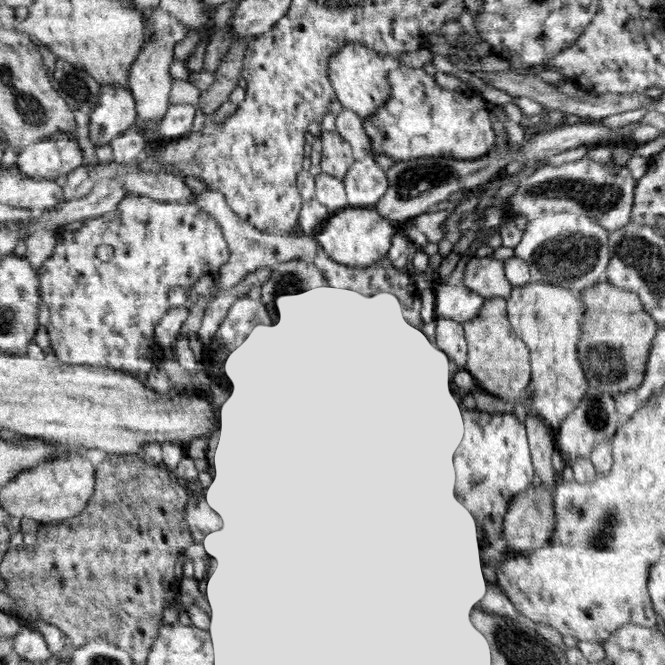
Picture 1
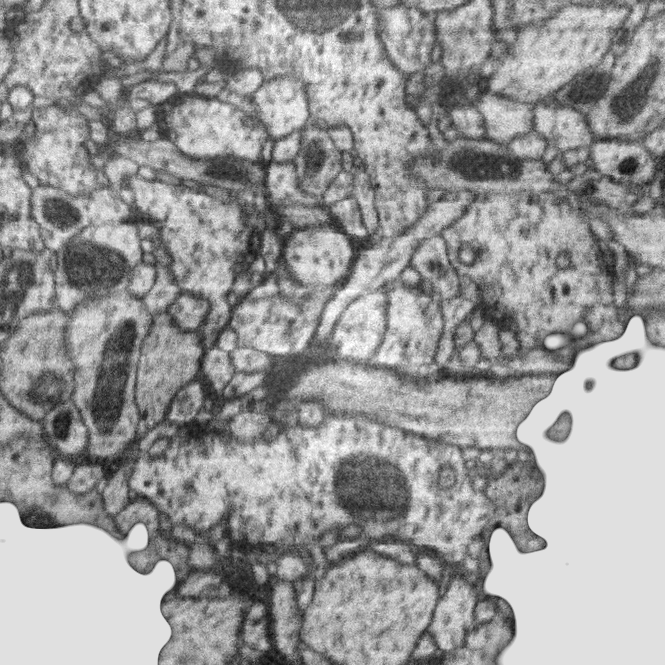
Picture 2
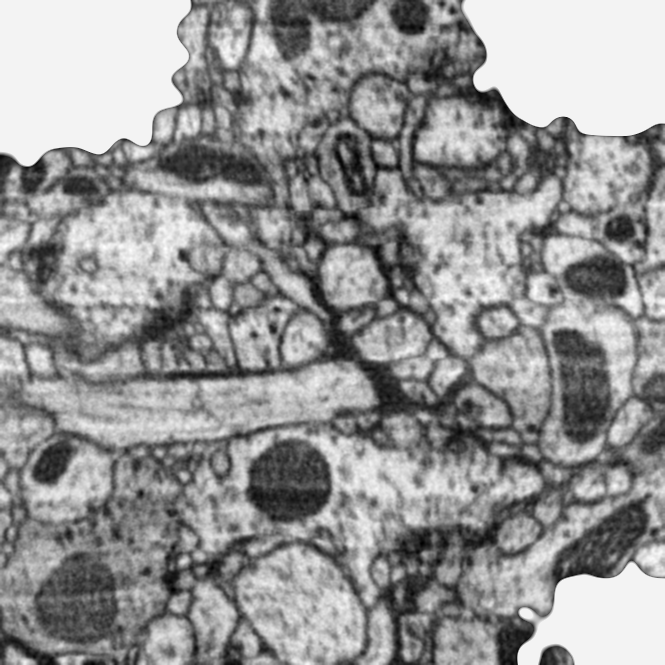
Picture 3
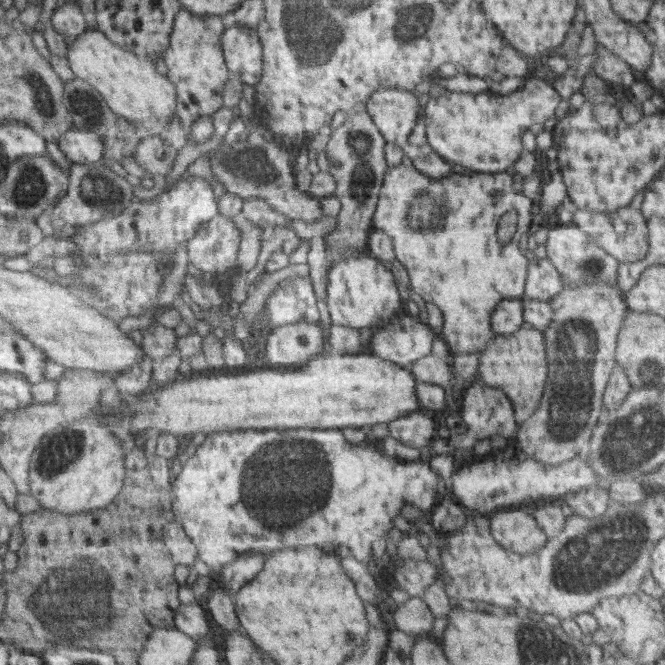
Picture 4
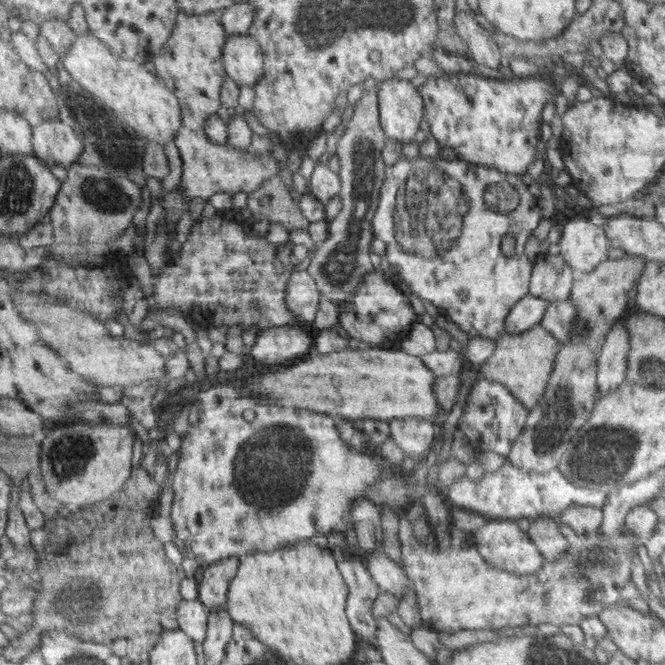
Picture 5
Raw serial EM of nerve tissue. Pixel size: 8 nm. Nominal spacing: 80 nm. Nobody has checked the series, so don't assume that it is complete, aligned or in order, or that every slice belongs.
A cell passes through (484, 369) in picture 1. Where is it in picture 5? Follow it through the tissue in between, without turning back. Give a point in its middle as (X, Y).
(526, 363)

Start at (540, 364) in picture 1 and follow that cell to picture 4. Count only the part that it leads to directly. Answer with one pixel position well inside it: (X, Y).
(581, 343)

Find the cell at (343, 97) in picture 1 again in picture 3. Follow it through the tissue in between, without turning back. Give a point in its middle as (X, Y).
(379, 107)

